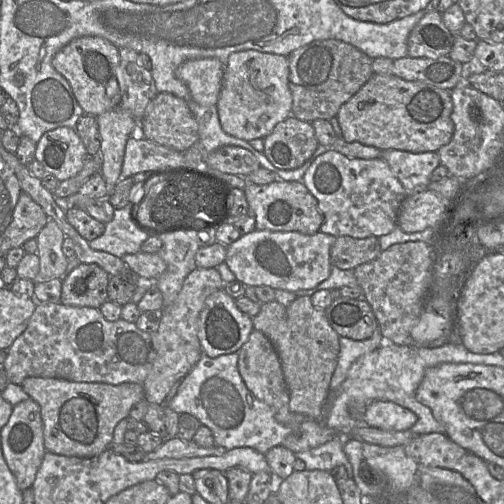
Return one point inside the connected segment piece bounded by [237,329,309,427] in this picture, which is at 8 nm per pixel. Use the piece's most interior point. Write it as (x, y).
(259, 365)

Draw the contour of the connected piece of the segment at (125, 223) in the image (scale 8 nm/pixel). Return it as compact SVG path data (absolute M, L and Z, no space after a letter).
M131 205L115 209L113 219L105 224L104 233L89 242L97 251L105 251L119 258L141 251L142 243L153 234L140 228L133 217Z

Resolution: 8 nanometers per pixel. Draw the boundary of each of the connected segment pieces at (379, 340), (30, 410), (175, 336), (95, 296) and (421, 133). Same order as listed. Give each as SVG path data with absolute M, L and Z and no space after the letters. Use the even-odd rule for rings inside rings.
M379 326L374 334L366 340L353 340L340 336L338 362L330 382L331 395L338 390L340 385L347 378L348 371L352 364L362 355L378 349L384 342L387 341L385 341Z
M29 398L13 406L11 416L1 430L1 448L19 489L32 487L46 453L41 409L36 401Z
M197 267L185 278L175 301L168 307L163 305L159 327L151 335L156 359L143 383L148 403L163 405L174 383L181 381L200 360L204 353L198 336L200 312L207 297L223 286L224 281L216 268Z
M79 264L62 277L61 303L99 309L109 300L109 278L110 275L97 264Z
M374 74L339 109L336 118L347 142L360 142L381 151L437 152L454 134L453 101L449 90L407 81L393 74Z

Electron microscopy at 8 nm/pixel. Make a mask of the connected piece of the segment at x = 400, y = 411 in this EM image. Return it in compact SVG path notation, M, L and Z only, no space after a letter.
M376 400L366 407L363 421L383 430L404 431L416 423L417 415L394 402Z

